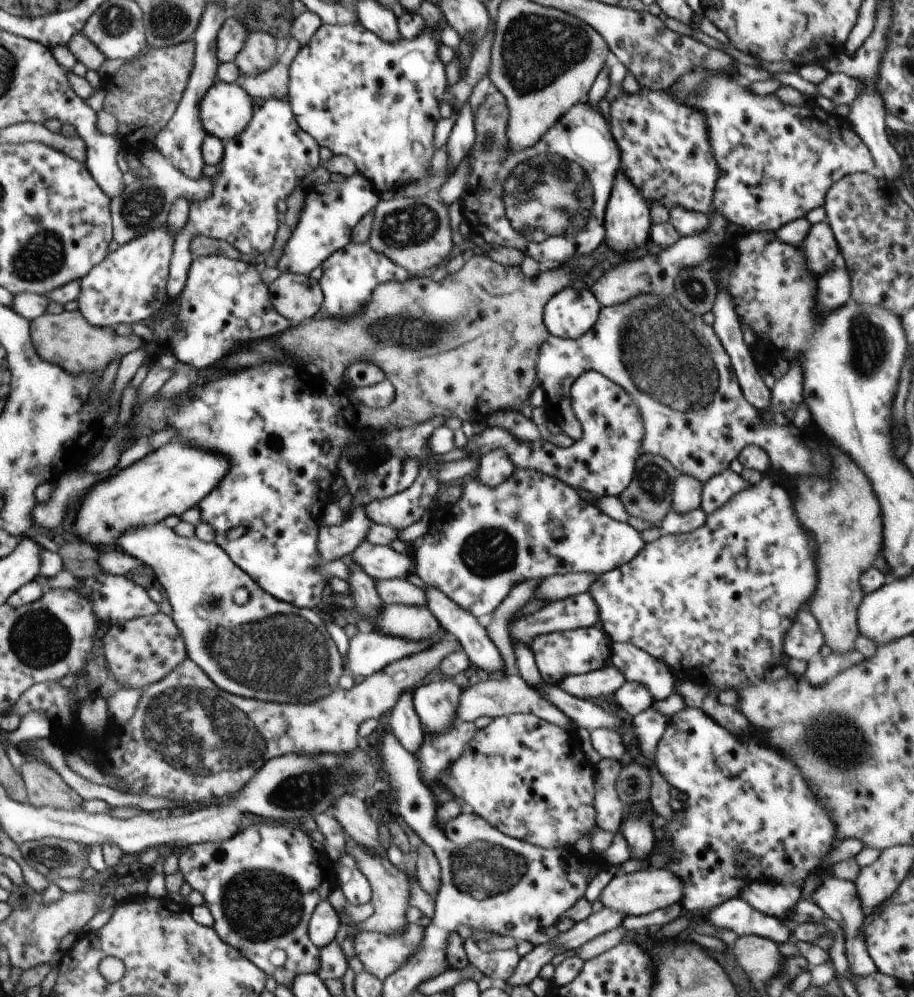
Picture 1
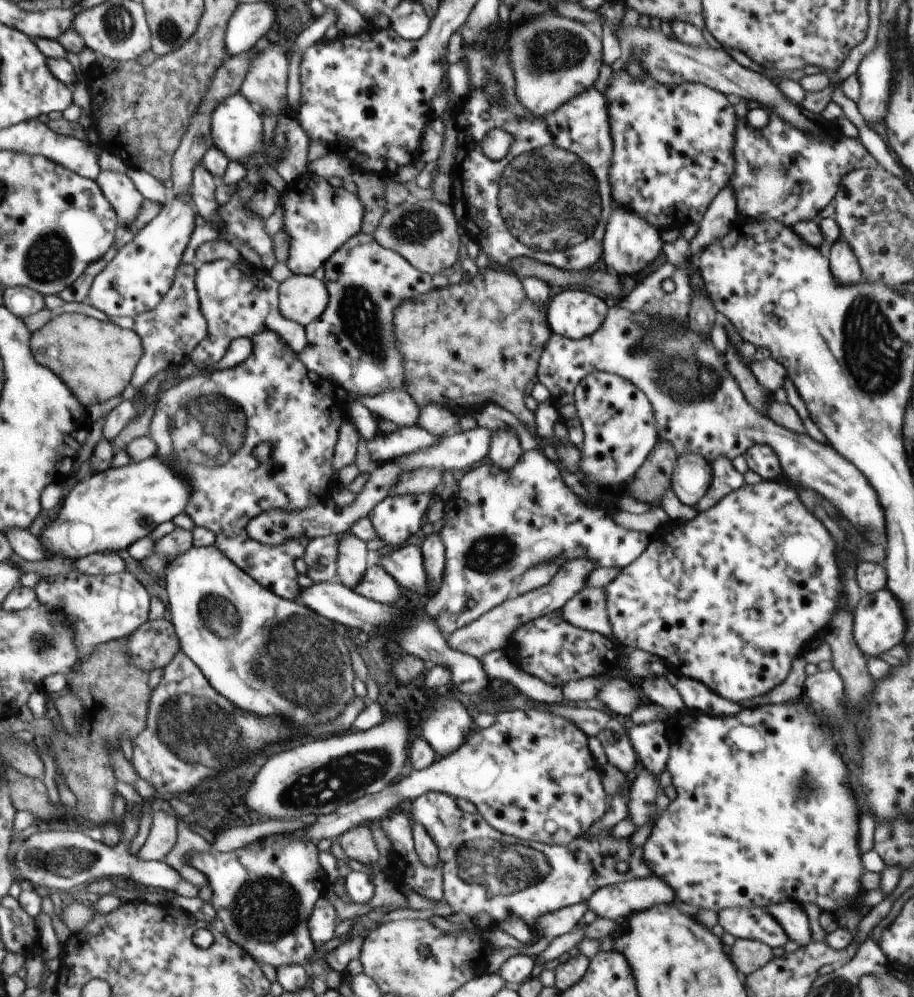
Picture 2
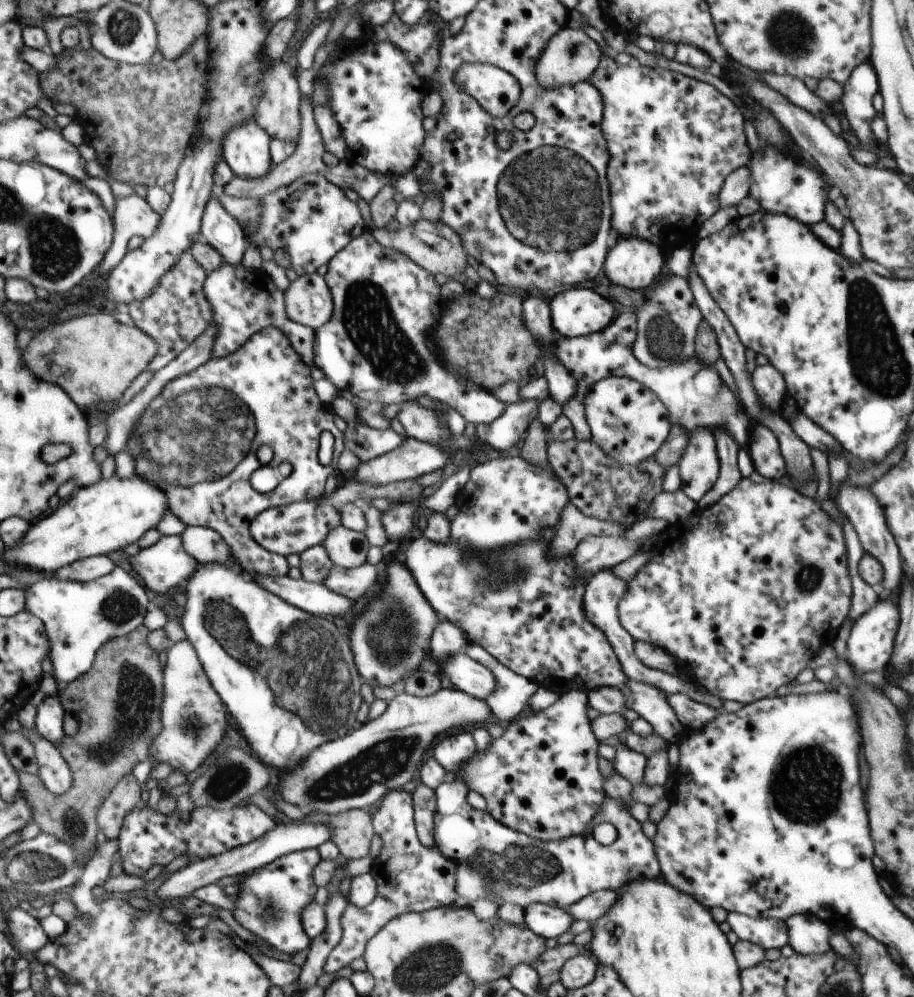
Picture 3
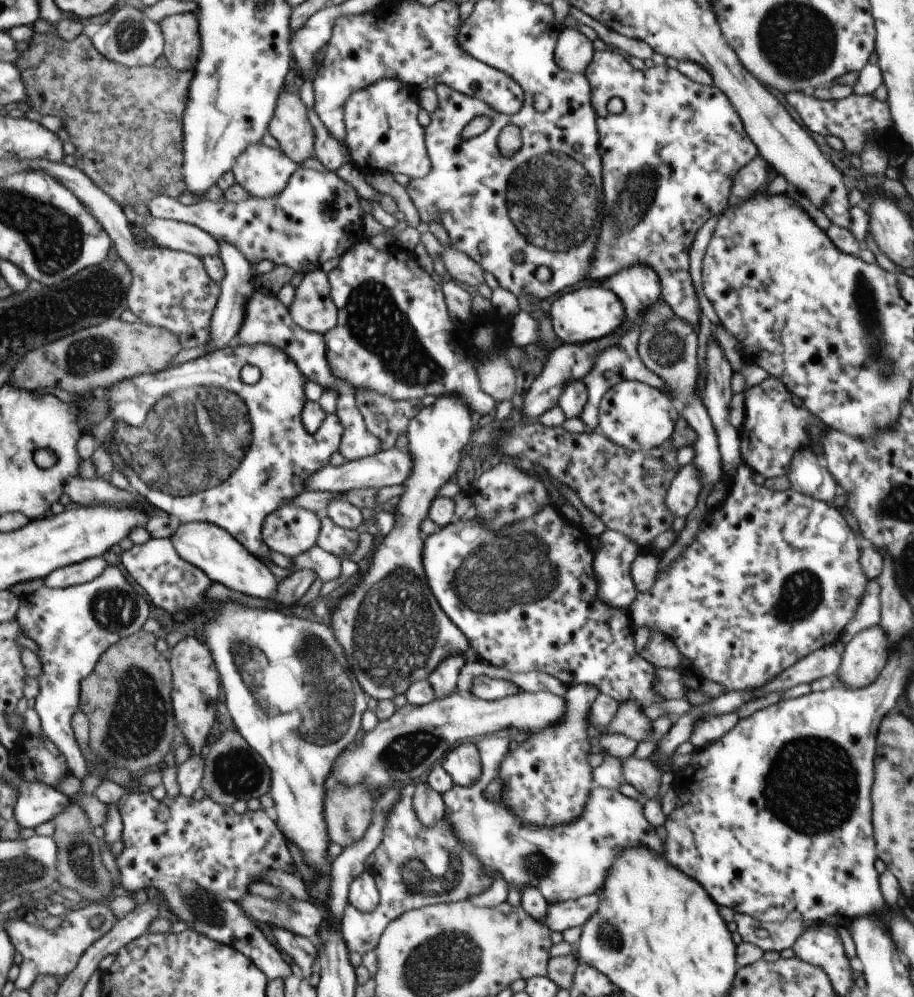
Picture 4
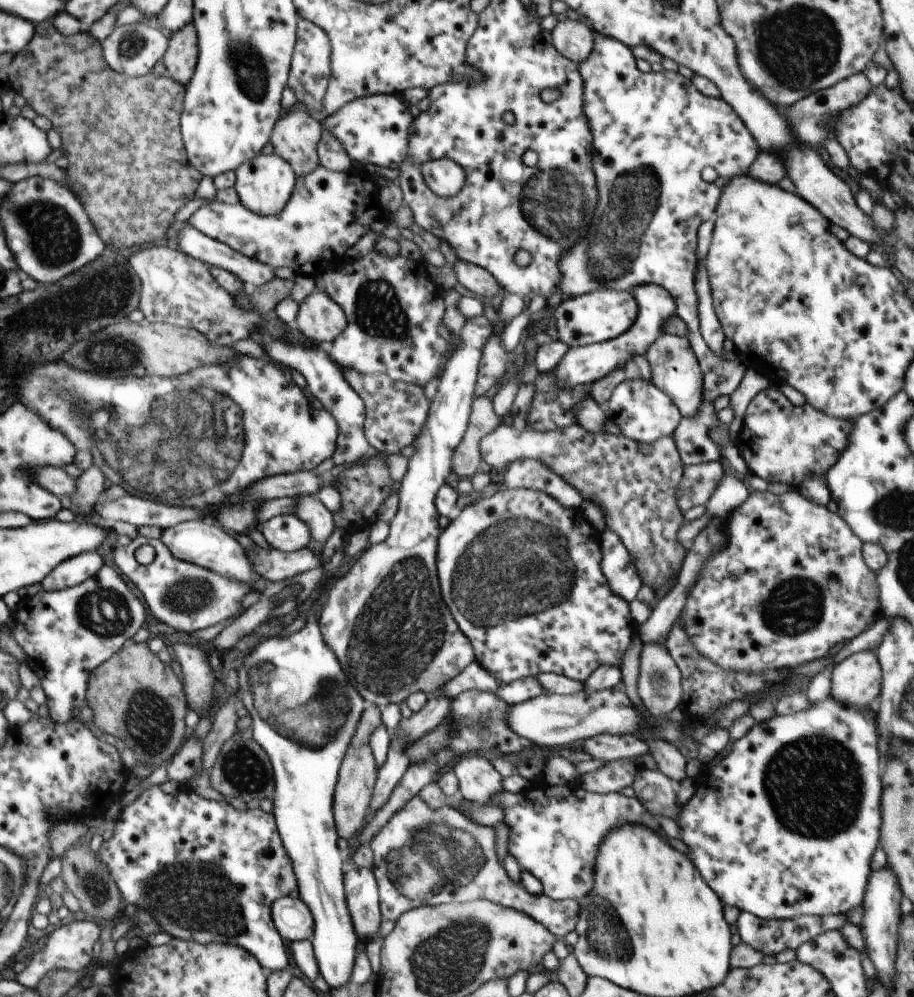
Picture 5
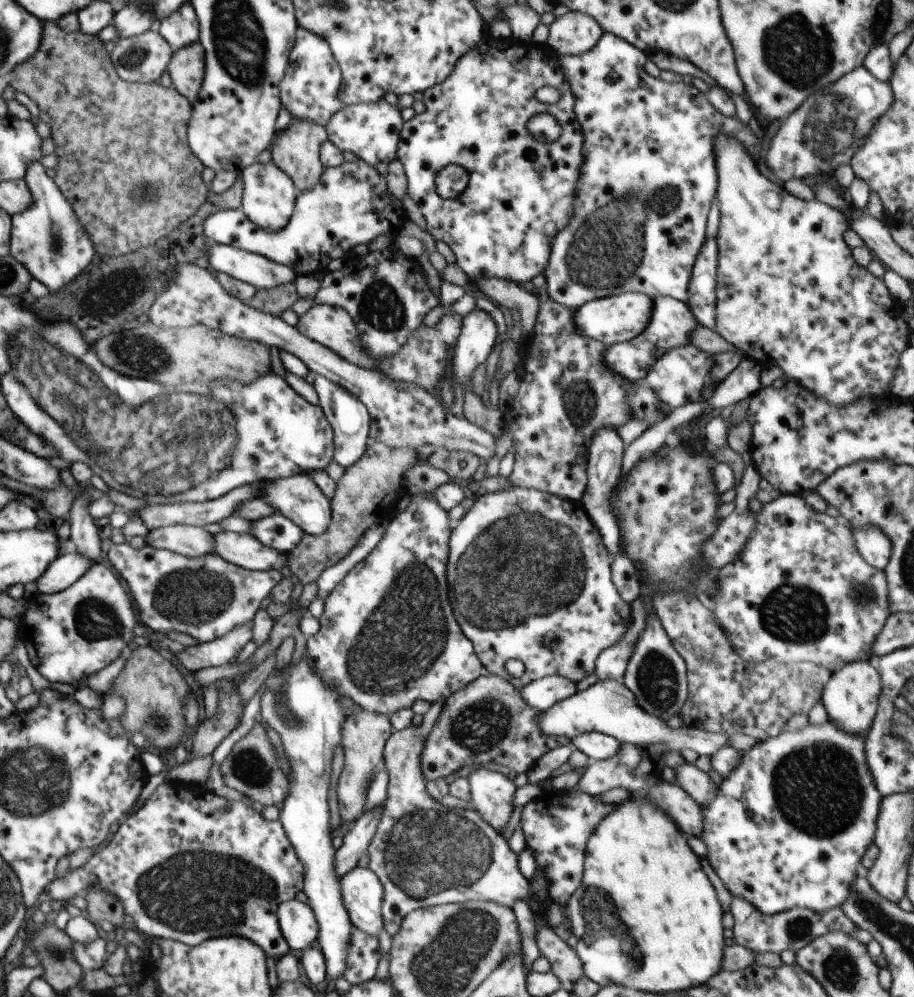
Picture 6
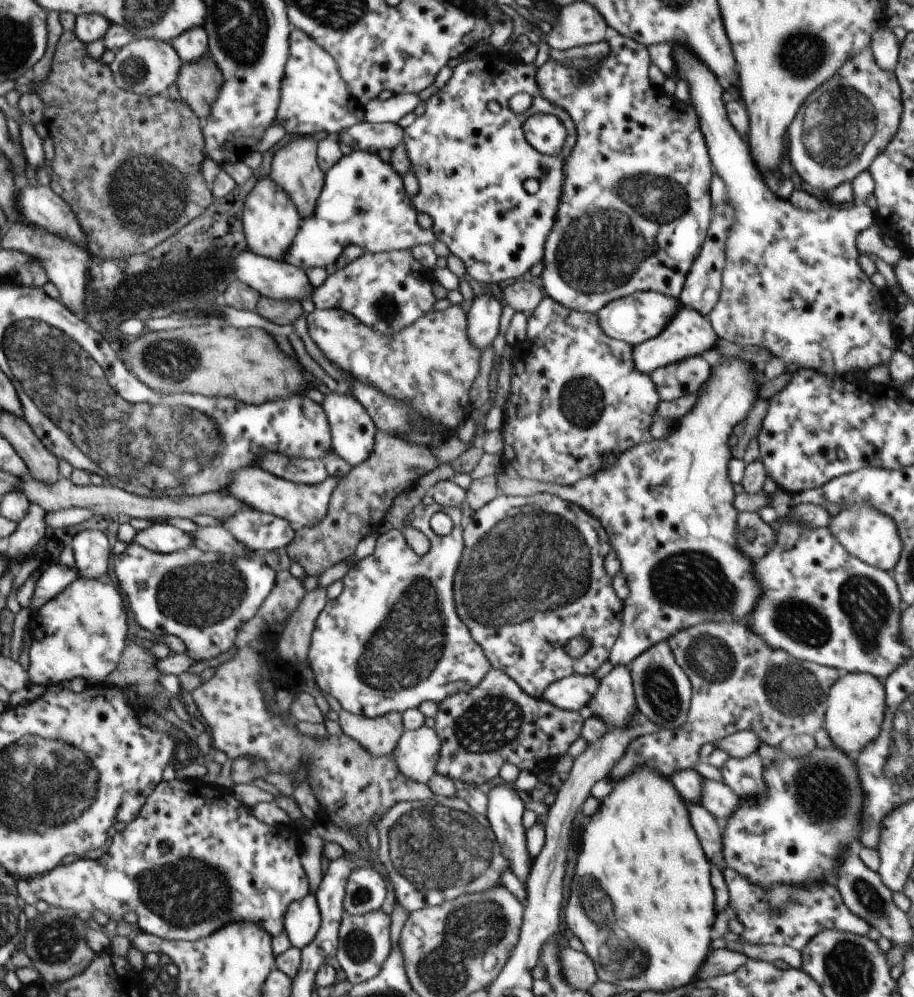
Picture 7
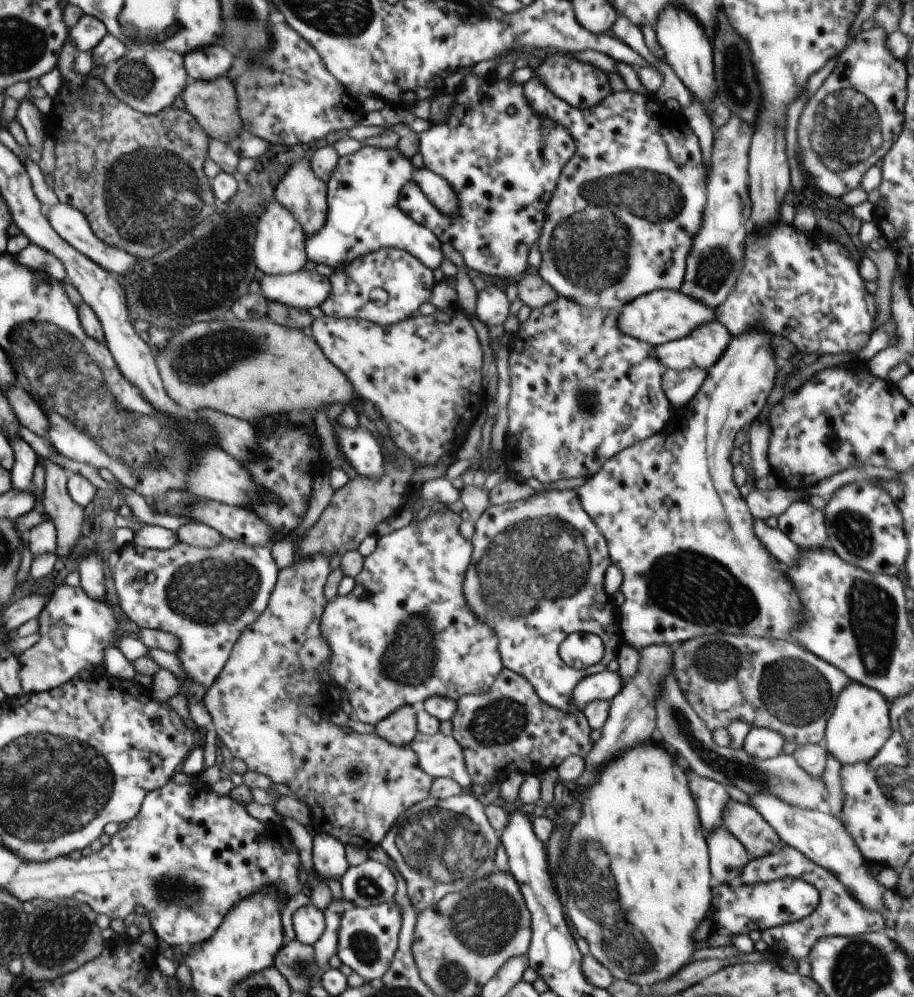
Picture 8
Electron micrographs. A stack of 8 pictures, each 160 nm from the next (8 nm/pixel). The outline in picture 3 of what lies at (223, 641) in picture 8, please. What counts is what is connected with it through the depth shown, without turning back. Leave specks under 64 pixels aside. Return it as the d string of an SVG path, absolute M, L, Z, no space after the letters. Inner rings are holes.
M160 536L153 546L130 557L134 572L144 580L152 593L169 594L177 586L186 585L199 564L187 554L182 536Z

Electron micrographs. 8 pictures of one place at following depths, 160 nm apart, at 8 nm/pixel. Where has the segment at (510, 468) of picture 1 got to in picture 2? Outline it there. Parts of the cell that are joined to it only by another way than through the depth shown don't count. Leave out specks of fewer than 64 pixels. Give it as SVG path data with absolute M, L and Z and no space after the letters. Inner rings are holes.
M512 428L492 431L487 456L494 466L498 466L502 470L510 470L520 460L522 454L523 450L520 448L518 436Z

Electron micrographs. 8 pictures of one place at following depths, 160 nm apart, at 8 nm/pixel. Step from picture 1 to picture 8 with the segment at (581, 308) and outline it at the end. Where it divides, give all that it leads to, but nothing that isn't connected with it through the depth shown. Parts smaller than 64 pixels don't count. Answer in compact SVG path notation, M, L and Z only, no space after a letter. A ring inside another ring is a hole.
M660 289L635 298L619 311L617 325L624 334L657 347L687 337L699 326L716 321L715 308L706 306L682 291Z

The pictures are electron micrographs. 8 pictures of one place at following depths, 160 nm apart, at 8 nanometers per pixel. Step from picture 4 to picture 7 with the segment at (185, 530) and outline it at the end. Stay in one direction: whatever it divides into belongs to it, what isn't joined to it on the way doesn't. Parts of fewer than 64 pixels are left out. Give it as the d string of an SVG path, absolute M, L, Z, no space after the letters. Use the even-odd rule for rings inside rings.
M156 523L136 534L134 541L147 550L158 553L174 553L190 548L194 540L192 534L182 532L176 526Z

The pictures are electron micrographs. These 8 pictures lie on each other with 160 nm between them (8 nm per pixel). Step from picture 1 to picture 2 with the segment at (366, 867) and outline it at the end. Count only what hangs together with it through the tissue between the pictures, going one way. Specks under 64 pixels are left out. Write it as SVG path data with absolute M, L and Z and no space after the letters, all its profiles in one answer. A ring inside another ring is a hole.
M359 825L344 834L341 835L337 840L344 850L344 854L351 858L373 867L379 859L380 852L376 847L371 825Z

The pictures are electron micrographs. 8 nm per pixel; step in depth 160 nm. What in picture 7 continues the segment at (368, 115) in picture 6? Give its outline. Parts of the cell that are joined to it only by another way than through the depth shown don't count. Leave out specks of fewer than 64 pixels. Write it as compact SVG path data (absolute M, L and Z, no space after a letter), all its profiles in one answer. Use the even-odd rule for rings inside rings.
M362 120L342 130L339 140L339 144L350 146L353 151L378 154L382 148L393 151L403 143L403 129L397 123L370 123Z

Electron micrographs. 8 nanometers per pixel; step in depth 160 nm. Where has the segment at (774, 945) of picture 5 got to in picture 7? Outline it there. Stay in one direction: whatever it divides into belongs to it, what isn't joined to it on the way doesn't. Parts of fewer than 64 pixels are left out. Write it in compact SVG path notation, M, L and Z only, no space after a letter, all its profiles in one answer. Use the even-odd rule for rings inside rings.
M732 868L723 870L723 878L730 900L728 911L744 927L738 936L740 944L787 945L801 952L812 938L824 930L835 929L856 935L870 932L870 924L846 908L835 882L812 882L808 886L774 884L770 890L764 890L762 886L748 882Z

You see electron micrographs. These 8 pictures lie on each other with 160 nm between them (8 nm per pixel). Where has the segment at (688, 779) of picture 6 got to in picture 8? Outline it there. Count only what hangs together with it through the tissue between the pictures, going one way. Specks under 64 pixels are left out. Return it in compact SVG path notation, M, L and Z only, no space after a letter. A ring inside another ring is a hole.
M730 800L723 817L723 826L747 848L750 856L767 857L782 847L776 830L754 807Z

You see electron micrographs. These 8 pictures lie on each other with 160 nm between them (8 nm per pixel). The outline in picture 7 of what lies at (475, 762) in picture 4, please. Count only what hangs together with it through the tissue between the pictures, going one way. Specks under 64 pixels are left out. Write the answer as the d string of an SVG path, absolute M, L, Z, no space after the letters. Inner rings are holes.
M488 785L485 788L488 798L488 806L486 806L486 818L490 822L491 830L494 832L502 854L508 858L510 862L510 871L518 876L520 882L526 883L526 878L532 870L533 860L526 850L526 832L522 824L522 816L525 811L525 803L517 794L517 790L512 785Z

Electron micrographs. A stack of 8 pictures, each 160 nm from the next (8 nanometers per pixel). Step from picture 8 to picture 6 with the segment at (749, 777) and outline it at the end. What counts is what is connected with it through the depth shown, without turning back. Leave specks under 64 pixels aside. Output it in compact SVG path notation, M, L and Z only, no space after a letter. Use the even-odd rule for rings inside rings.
M654 610L647 617L647 627L641 634L636 648L626 664L622 680L636 695L638 704L652 716L664 722L672 716L682 716L683 706L687 701L687 666L685 660L676 652L668 638L660 619Z

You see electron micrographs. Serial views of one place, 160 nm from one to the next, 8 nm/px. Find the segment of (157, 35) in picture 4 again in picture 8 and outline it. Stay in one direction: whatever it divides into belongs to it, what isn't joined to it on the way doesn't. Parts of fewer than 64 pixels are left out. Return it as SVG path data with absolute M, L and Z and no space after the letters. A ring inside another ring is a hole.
M130 46L122 58L105 66L101 81L123 103L127 103L136 111L155 115L172 107L172 102L180 94L184 94L188 86L188 74L187 70L184 70L184 65L185 58L179 52L159 47L146 51Z

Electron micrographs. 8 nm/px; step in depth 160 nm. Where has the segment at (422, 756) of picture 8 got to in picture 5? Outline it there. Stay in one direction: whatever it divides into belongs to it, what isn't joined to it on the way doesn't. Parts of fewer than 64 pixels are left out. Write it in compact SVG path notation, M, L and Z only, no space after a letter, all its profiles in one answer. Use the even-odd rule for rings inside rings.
M477 661L468 665L458 676L447 682L441 690L446 698L453 699L467 690L481 690L496 692L502 682L491 672L488 672ZM413 796L397 810L369 842L373 850L373 873L375 874L381 898L381 923L379 934L372 940L385 937L394 930L396 921L407 911L419 906L441 905L443 903L467 903L478 899L486 899L494 904L510 907L518 912L524 912L536 922L540 922L557 938L566 936L575 930L582 902L550 898L544 894L530 894L524 885L512 881L503 863L496 855L495 830L473 822L463 813L450 805L433 809L420 796Z

